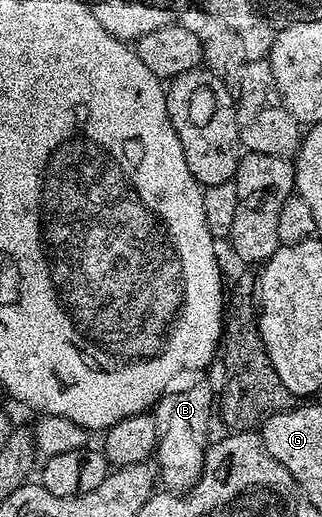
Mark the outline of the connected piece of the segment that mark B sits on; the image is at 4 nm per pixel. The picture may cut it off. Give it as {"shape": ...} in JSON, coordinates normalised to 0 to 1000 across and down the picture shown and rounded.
{"shape":[[[618,714],[550,721],[506,754],[506,766],[475,789],[494,849],[481,855],[475,894],[488,926],[522,952],[578,954],[624,923],[637,855],[618,841],[643,834],[655,818],[655,741]]]}

